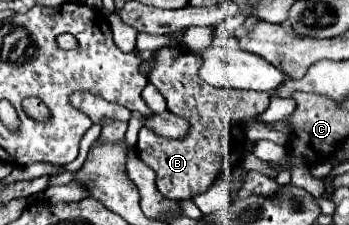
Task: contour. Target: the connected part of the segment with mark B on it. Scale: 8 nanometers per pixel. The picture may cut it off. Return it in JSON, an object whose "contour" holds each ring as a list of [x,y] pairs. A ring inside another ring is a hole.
{"contour":[[[161,49],[157,53],[157,65],[149,75],[149,81],[167,99],[167,109],[189,121],[189,131],[183,139],[158,136],[145,126],[138,133],[137,157],[155,171],[157,185],[167,199],[179,201],[207,191],[221,171],[227,143],[219,143],[219,139],[229,139],[231,117],[233,123],[239,123],[241,119],[261,115],[271,99],[265,91],[215,89],[197,75],[199,65],[199,55],[183,53],[179,49]]]}

